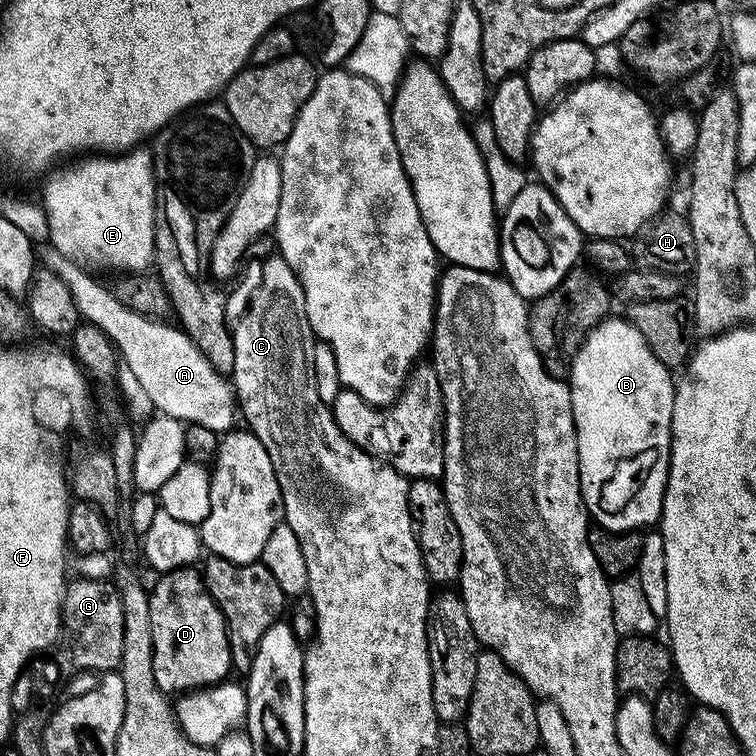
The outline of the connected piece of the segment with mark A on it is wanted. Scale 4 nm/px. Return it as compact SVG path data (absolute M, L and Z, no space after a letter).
M51 246L45 248L44 253L43 251L39 253L39 263L50 269L64 283L66 290L70 290L81 317L87 323L98 326L112 340L119 359L130 366L139 384L147 391L157 413L174 418L185 425L197 424L217 434L233 431L235 424L232 423L238 420L238 401L229 377L214 370L214 366L206 362L206 354L202 354L202 350L198 350L198 346L190 342L190 338L180 327L175 323L163 324L165 322L163 319L143 316L141 312L130 310L130 306L123 304L109 285L107 288L106 285L99 284L90 273L83 272L88 270L81 267L77 261L66 258L57 248Z

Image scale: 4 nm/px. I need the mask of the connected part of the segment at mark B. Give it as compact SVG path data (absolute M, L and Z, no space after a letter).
M605 318L596 329L584 339L583 346L572 359L572 375L570 387L572 390L572 409L574 410L574 426L576 427L576 441L578 442L578 470L580 471L580 489L584 506L588 509L588 515L596 520L605 529L605 533L634 532L648 530L659 521L660 511L664 505L664 491L668 485L668 463L672 457L672 415L674 414L674 398L676 397L676 384L673 373L650 350L646 338L642 338L639 330L632 325L627 318L612 320Z

